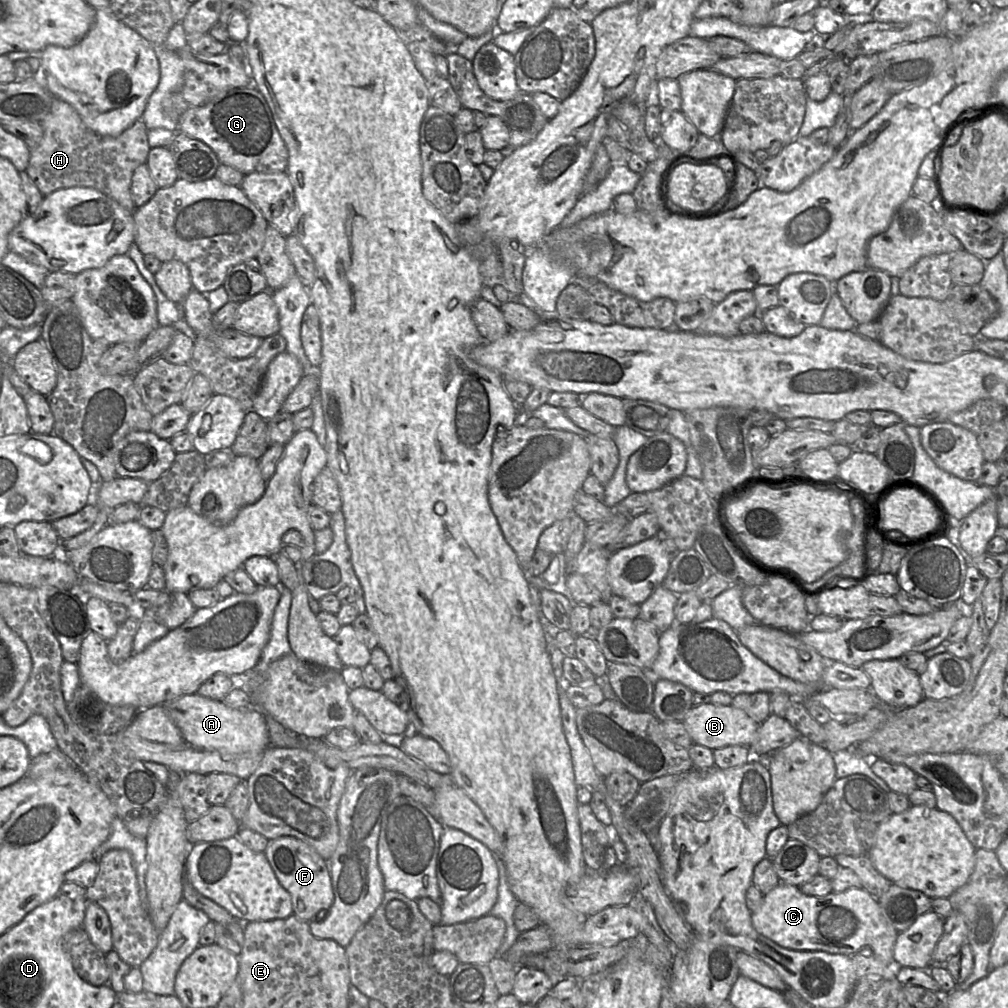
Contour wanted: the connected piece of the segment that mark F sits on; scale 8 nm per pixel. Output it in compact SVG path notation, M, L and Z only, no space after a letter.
M281 836L269 840L264 851L278 881L290 893L293 915L310 922L316 920L318 911L329 910L334 901L329 862L310 845L293 836Z

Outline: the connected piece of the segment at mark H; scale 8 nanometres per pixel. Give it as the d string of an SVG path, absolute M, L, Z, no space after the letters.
M53 98L51 109L40 124L43 137L38 147L31 149L26 172L43 196L59 189L89 187L112 198L129 212L135 211L136 206L131 195L132 176L138 166L146 163L150 151L148 130L142 120L135 121L117 137L104 136L89 129L70 104Z

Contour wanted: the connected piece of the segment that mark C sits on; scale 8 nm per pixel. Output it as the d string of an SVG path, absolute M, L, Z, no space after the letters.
M780 883L764 895L759 910L751 915L755 930L776 944L793 950L824 951L853 956L868 953L883 964L891 964L898 932L877 899L863 888L822 897L808 896L799 887Z

